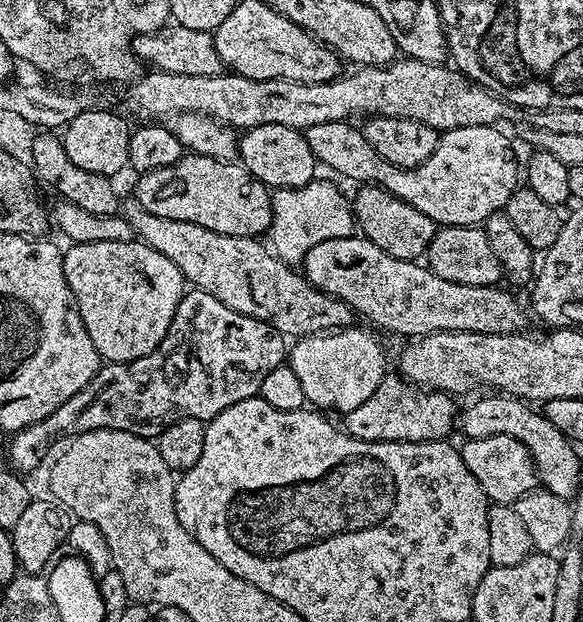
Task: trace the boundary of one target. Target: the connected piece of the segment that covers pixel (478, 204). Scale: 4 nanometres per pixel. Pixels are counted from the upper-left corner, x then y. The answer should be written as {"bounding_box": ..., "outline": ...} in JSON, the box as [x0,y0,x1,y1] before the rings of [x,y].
{"bounding_box":[304,121,519,227],"outline":[[[327,121],[327,125],[311,125],[304,131],[307,145],[311,145],[311,153],[317,158],[318,164],[322,168],[330,167],[335,174],[350,179],[356,185],[372,185],[391,192],[395,197],[407,201],[407,205],[415,205],[419,213],[427,213],[427,217],[441,227],[475,227],[484,224],[493,215],[504,212],[511,193],[519,186],[519,163],[517,167],[513,147],[508,137],[500,131],[500,126],[471,125],[463,129],[451,129],[438,138],[435,153],[431,153],[425,163],[419,163],[416,167],[396,167],[379,157],[371,141],[367,141],[364,130],[353,125],[349,121]]]}

